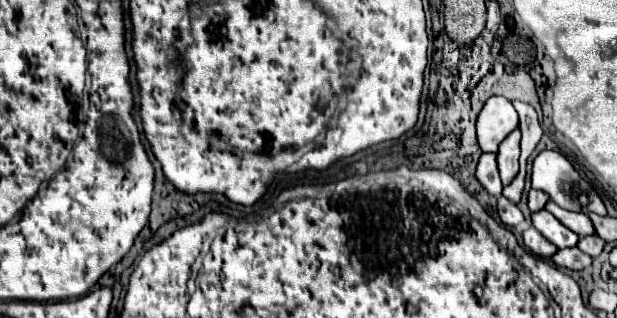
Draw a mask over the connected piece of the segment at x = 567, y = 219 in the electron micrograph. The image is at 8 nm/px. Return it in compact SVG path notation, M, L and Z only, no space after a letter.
M549 201L545 205L545 209L549 209L549 213L553 213L565 227L569 227L573 233L577 233L579 237L585 237L585 235L593 235L593 225L591 225L591 219L585 215L585 213L573 213L573 211L567 211L567 209L561 209L557 203Z

